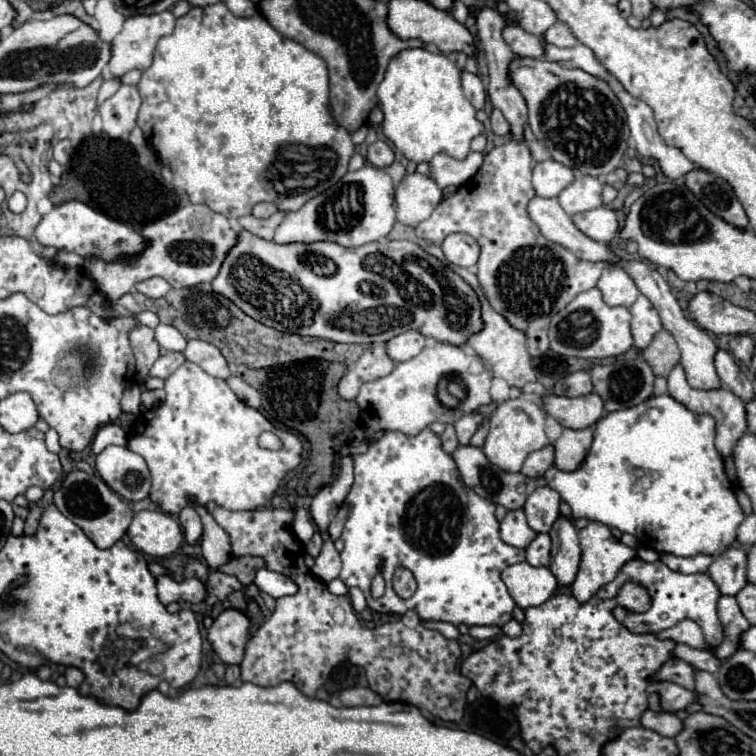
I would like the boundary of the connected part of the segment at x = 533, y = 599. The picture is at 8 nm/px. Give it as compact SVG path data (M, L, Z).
M518 562L508 566L502 572L502 580L508 586L510 596L520 608L540 606L546 602L558 588L550 568L536 568L528 562Z

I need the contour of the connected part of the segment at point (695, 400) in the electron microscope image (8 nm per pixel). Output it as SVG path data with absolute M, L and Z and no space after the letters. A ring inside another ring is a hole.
M680 364L668 376L668 392L670 392L672 398L676 398L688 410L692 410L696 414L708 414L708 416L712 416L716 420L716 440L714 440L716 442L716 450L724 458L730 456L736 440L746 432L744 402L738 396L734 396L730 390L726 390L726 388L720 388L720 390L696 390L696 388L688 386L684 370L682 370Z

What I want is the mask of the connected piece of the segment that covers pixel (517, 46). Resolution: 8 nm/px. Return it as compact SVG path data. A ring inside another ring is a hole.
M504 26L502 36L506 44L514 50L516 56L528 56L528 58L542 58L542 38L534 36L520 26Z

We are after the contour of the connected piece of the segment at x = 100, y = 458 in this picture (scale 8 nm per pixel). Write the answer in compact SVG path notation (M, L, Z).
M108 446L96 456L100 478L130 502L144 500L150 492L150 470L146 460L126 446Z

